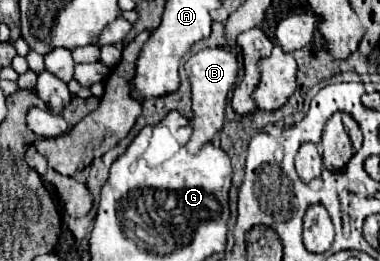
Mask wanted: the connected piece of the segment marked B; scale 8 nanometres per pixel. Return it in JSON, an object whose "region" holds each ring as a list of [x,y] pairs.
{"region":[[[203,49],[185,63],[187,77],[191,81],[191,109],[193,111],[193,131],[187,143],[187,149],[191,153],[197,153],[206,143],[211,141],[211,137],[221,131],[223,119],[225,119],[225,101],[229,89],[237,81],[237,57],[231,51],[225,49]]]}

